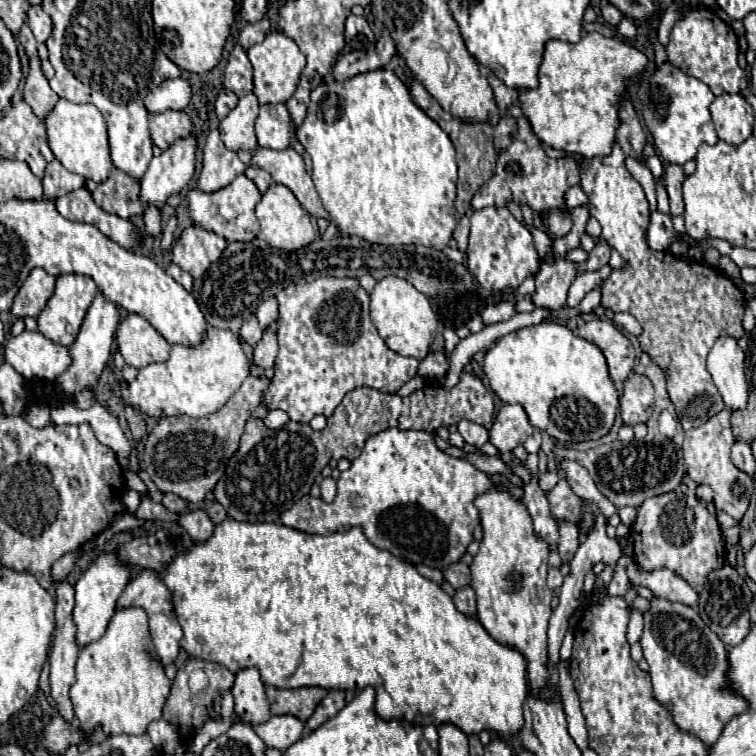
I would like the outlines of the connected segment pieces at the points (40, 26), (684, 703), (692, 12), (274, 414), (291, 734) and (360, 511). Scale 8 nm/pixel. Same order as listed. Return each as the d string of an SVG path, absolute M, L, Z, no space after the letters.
M32 5L28 11L28 25L38 43L44 43L52 33L52 19L42 11L40 5Z
M654 597L650 601L650 611L644 613L644 633L640 643L644 659L650 665L648 673L652 677L654 697L670 709L678 729L696 735L706 747L716 743L720 731L734 715L748 709L748 703L744 703L740 695L728 691L726 645L692 607Z
M688 7L684 9L682 19L678 19L670 31L670 43L666 45L668 61L684 71L690 77L700 79L710 87L714 95L724 93L744 93L748 87L748 75L740 69L738 57L738 39L730 25L726 25L712 9L708 7Z
M274 409L274 411L270 411L264 417L264 421L266 421L266 425L270 429L280 429L280 427L284 427L288 423L288 413L286 411L280 411L280 409Z
M276 715L270 721L256 725L254 731L266 743L266 747L286 751L292 743L296 743L302 737L304 723L294 715Z
M392 427L372 435L366 441L360 457L356 457L350 469L338 477L338 493L332 503L324 503L322 497L304 495L304 499L296 501L288 511L284 511L284 515L280 515L280 521L286 527L316 535L330 535L358 525L364 529L366 539L378 549L390 551L394 557L410 565L428 565L432 569L444 571L444 567L458 563L468 545L474 541L472 531L480 525L480 515L474 507L474 499L486 491L490 491L488 475L466 459L450 457L440 451L430 433L400 431Z

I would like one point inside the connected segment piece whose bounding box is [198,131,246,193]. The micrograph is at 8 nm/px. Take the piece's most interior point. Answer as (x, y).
(221, 165)

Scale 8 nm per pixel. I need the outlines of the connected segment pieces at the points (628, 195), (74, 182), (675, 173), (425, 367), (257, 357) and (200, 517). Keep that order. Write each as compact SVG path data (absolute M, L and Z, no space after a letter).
M614 143L612 153L608 157L596 157L596 159L584 159L580 171L582 171L582 183L580 187L588 193L588 205L590 215L598 219L602 233L601 238L608 241L611 248L622 253L622 259L626 265L622 269L612 269L610 277L604 281L602 287L601 305L610 307L612 311L626 311L638 319L642 325L642 333L638 335L640 347L644 353L650 355L650 359L662 368L666 373L667 391L676 407L676 413L680 417L682 427L694 429L708 421L712 415L724 409L724 403L720 399L720 393L716 391L712 377L706 371L706 355L710 347L714 345L716 337L720 335L732 335L734 339L748 337L748 333L742 327L742 315L744 315L744 295L740 289L722 275L718 269L708 267L704 263L678 259L672 253L652 251L646 241L646 229L650 219L648 199L644 195L644 189L624 167L624 151L618 143Z
M52 161L46 167L46 175L42 179L44 183L44 199L58 199L60 195L68 195L70 191L76 191L80 187L84 187L84 177L70 173L68 169L64 169L64 165L60 161Z
M666 165L664 169L664 187L670 197L670 215L682 215L684 213L684 201L682 201L682 183L686 175L680 165Z
M430 353L420 361L420 377L444 377L450 369L450 361L444 353Z
M266 329L260 343L254 347L254 357L250 361L250 365L256 365L256 367L262 367L262 369L268 369L274 365L274 359L276 359L276 353L278 353L278 339L276 339L276 333L272 329Z
M194 509L194 511L180 515L178 523L188 531L188 535L194 541L206 541L214 531L214 523L210 521L210 517L206 515L204 509Z

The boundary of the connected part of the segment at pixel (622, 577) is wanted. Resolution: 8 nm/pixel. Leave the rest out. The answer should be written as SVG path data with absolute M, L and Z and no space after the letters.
M622 555L618 559L618 563L614 565L614 575L612 575L612 581L606 585L606 593L610 597L624 597L626 591L628 591L628 575L626 575L626 567L630 563L630 557L628 555Z

